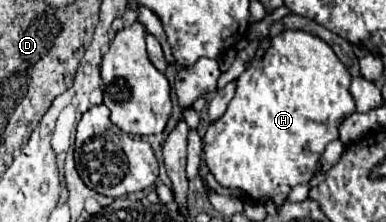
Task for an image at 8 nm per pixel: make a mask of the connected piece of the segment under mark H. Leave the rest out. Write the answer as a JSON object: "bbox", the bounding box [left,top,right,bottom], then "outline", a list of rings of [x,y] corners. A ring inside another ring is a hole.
{"bbox":[203,30,355,206],"outline":[[[285,30],[279,36],[265,36],[255,58],[237,78],[237,90],[227,106],[227,112],[209,126],[203,138],[209,172],[221,186],[245,190],[251,200],[263,202],[265,198],[271,198],[277,206],[283,204],[293,186],[307,182],[315,174],[325,146],[339,136],[339,124],[355,112],[349,84],[349,70],[335,56],[333,48],[319,36],[303,30]]]}

